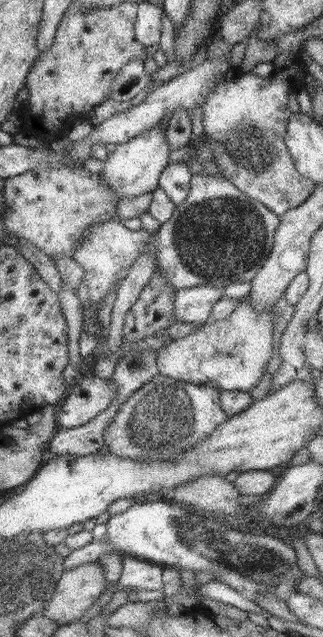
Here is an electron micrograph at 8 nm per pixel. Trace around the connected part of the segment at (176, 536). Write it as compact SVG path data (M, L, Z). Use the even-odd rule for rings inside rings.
M151 498L136 502L124 512L111 515L106 525L107 532L99 541L93 539L64 558L65 571L95 562L106 552L125 552L163 567L195 572L206 570L214 580L229 584L254 602L263 593L274 594L280 602L286 601L292 594L299 593L296 586L303 577L307 577L297 567L295 549L283 543L282 539L237 529L210 512L197 511L170 501Z

